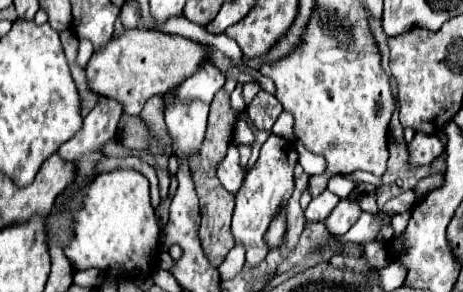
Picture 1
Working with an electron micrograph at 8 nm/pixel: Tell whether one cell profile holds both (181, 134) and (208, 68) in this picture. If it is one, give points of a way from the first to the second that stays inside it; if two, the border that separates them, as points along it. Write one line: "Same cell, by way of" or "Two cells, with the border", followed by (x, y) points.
Two cells, with the border (172, 92), (173, 99), (176, 99), (177, 101), (179, 101), (179, 103), (190, 103), (191, 101), (198, 99), (203, 100), (206, 104), (209, 105)

